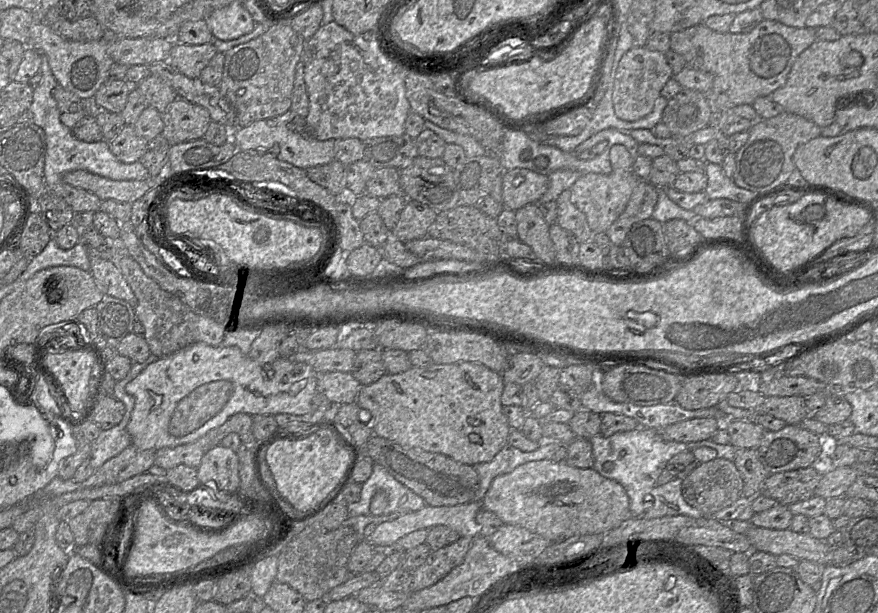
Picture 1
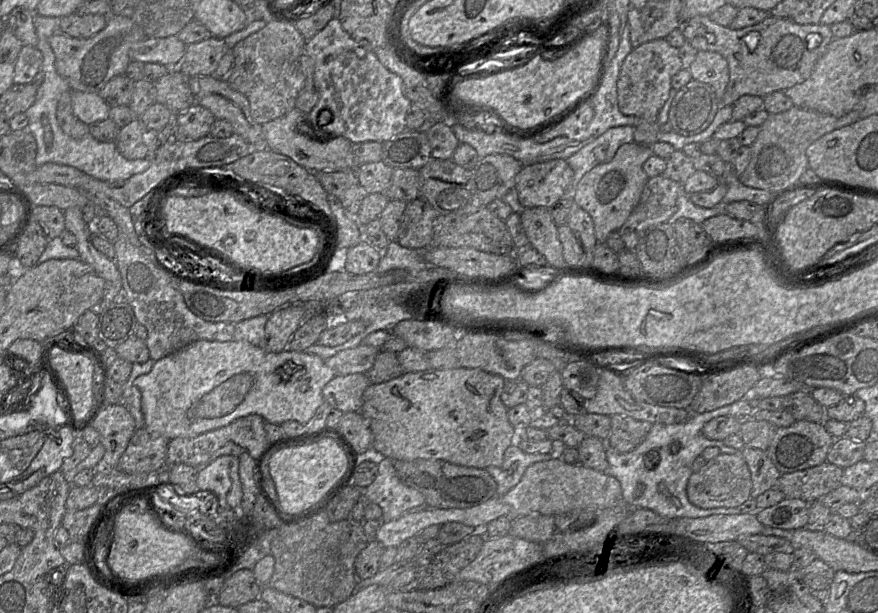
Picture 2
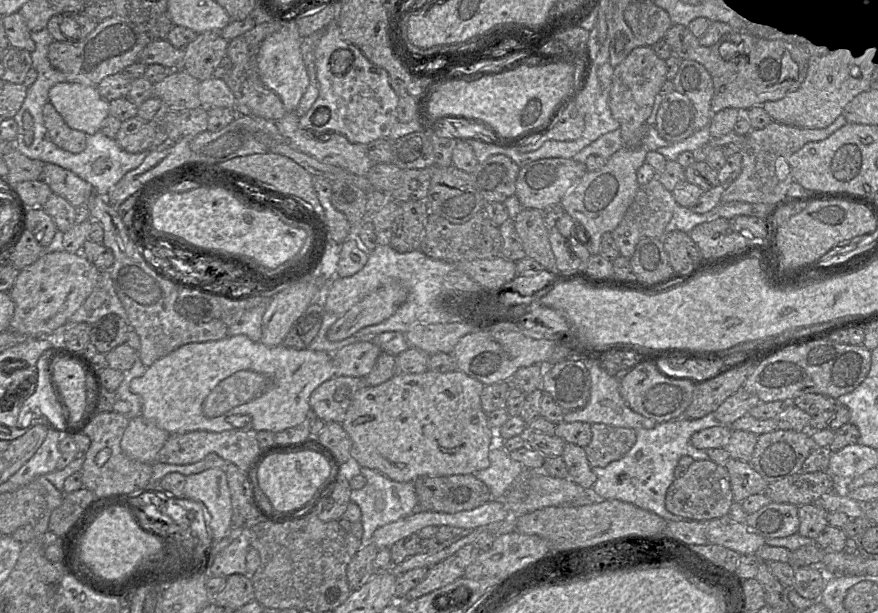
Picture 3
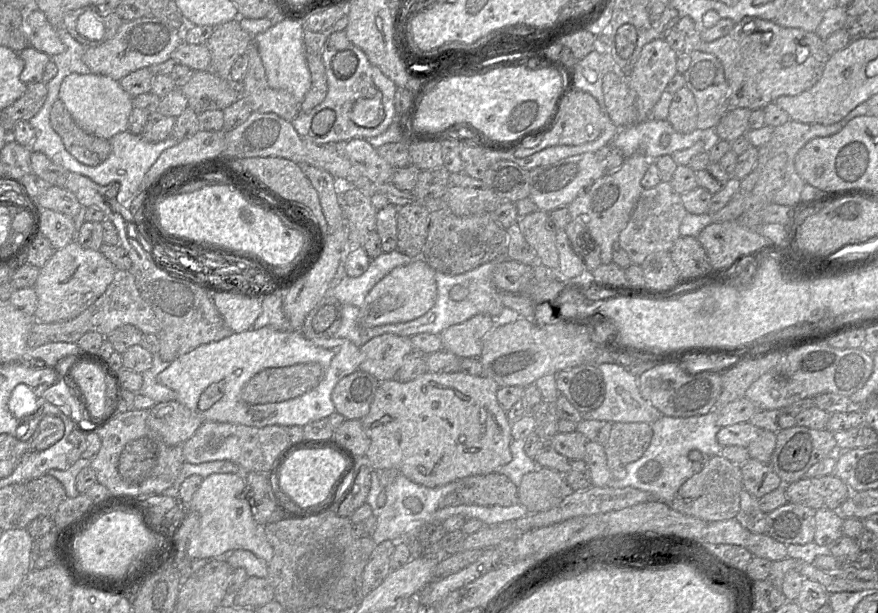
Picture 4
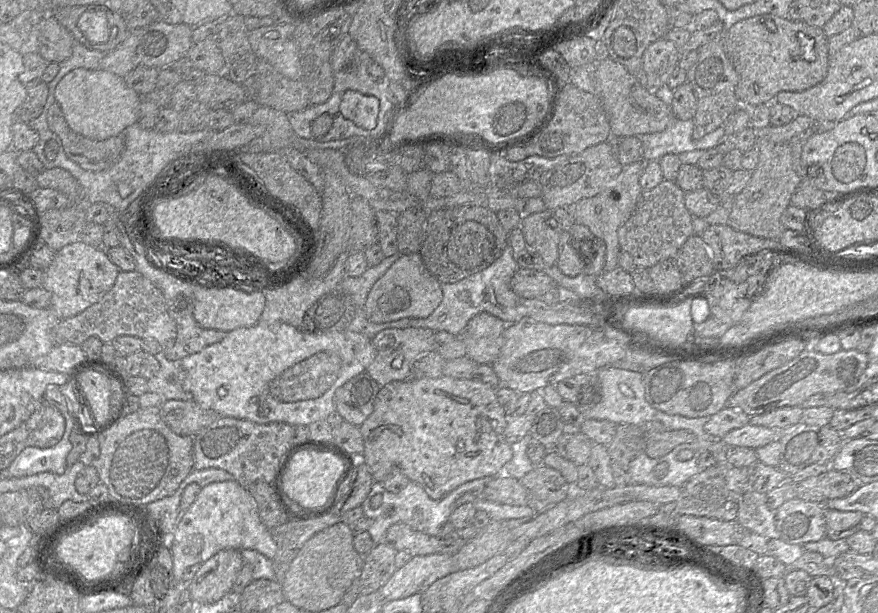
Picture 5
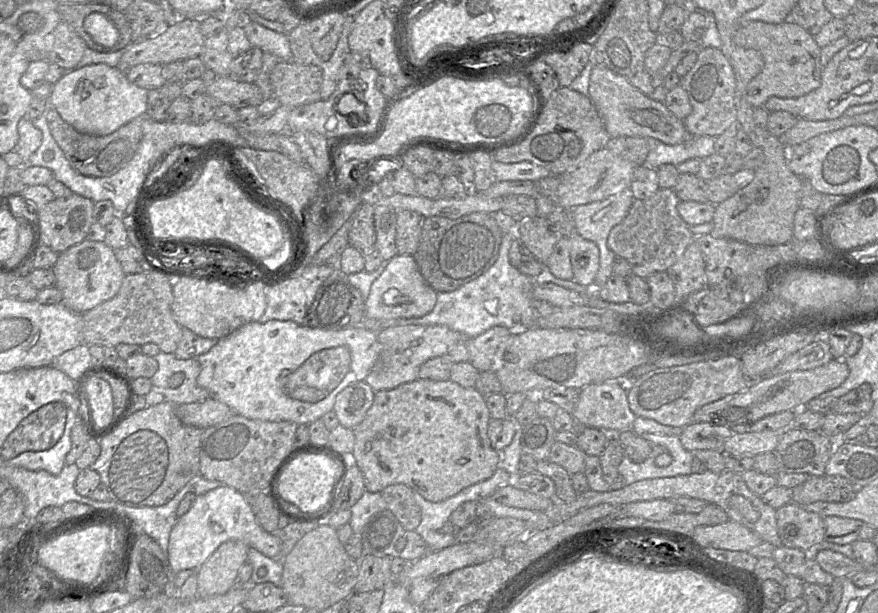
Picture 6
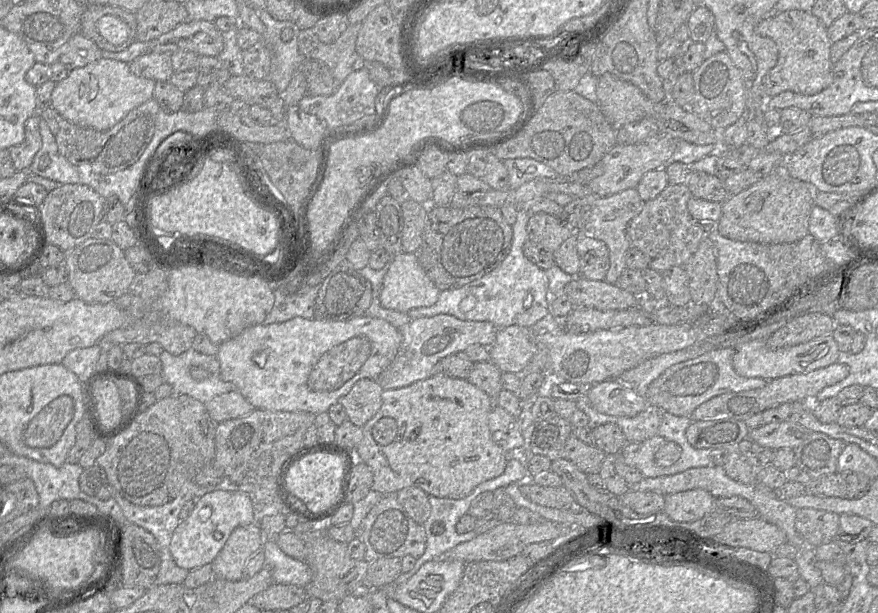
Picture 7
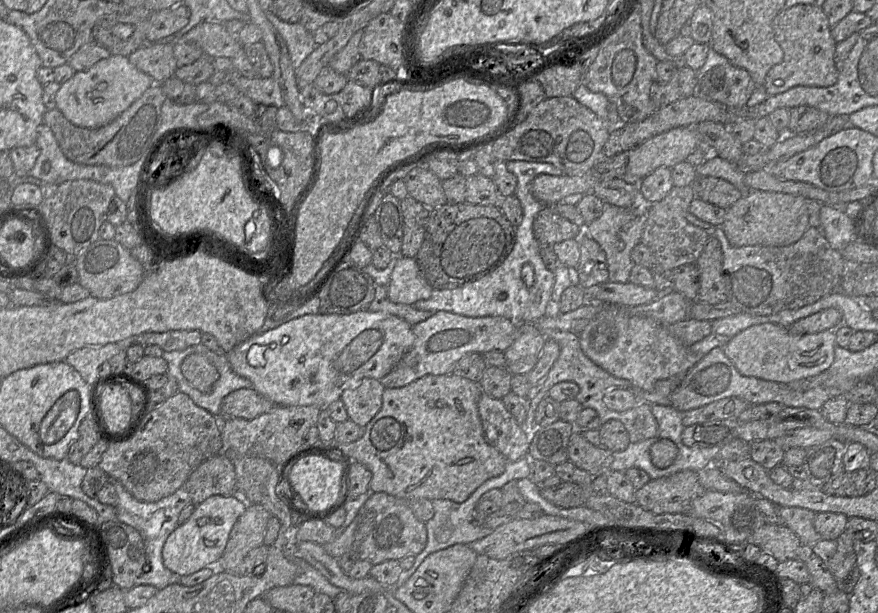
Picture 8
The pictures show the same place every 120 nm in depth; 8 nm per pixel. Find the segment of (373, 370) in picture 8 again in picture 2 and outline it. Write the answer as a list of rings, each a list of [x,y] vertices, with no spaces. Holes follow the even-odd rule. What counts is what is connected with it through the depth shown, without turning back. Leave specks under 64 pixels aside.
[[[197,340],[155,361],[152,369],[148,373],[138,376],[133,384],[141,392],[141,408],[144,415],[144,428],[152,434],[158,434],[171,440],[177,437],[195,437],[202,433],[227,426],[238,418],[250,414],[260,415],[266,422],[279,425],[288,420],[305,423],[312,418],[315,411],[323,403],[323,387],[336,375],[336,372],[326,364],[324,359],[306,351],[292,351],[285,349],[281,352],[267,352],[258,345],[253,345],[246,340]]]

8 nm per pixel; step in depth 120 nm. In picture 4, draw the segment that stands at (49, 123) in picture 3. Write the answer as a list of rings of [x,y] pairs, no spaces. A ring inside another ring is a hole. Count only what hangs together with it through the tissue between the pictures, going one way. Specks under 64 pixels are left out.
[[[59,98],[51,107],[50,124],[61,137],[67,151],[85,165],[99,165],[111,153],[109,139],[97,137],[80,128]]]

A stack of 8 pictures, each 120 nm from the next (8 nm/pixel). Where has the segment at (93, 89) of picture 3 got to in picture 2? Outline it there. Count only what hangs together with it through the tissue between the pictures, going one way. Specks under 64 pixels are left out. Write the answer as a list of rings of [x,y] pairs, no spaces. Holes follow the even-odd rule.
[[[71,90],[71,105],[75,117],[89,126],[109,118],[111,107],[97,92]]]

